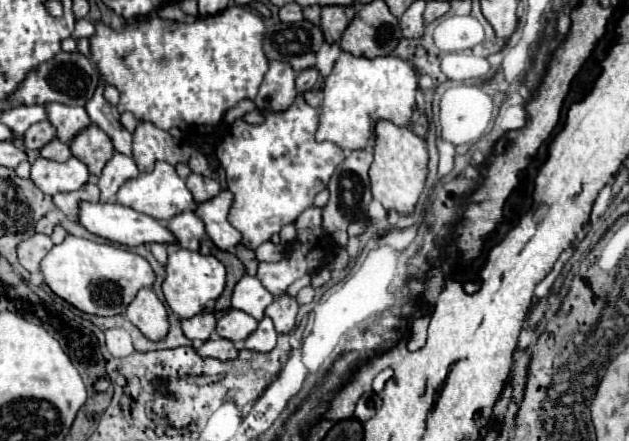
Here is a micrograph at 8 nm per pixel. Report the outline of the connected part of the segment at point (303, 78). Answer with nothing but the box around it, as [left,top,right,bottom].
[297,68,319,92]

